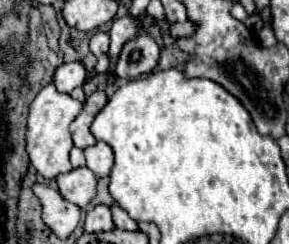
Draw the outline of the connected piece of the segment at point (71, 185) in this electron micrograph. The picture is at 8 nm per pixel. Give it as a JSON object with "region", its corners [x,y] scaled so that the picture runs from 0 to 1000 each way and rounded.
{"region":[[[260,689],[260,697],[246,697],[239,713],[197,721],[197,762],[204,762],[211,803],[218,803],[225,820],[253,828],[253,836],[273,844],[273,852],[294,852],[294,844],[329,811],[329,795],[336,795],[336,730],[329,730],[329,713],[322,713],[308,689]]]}

